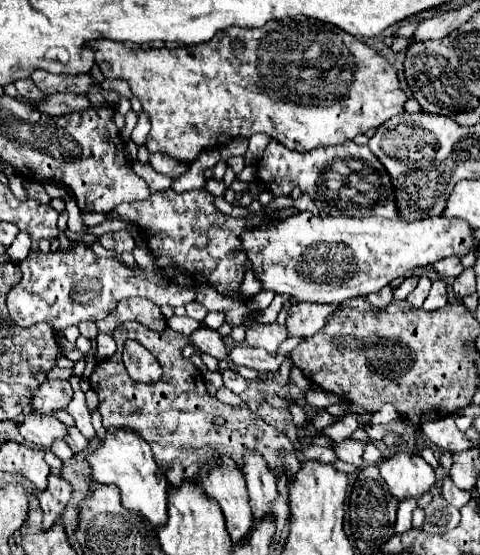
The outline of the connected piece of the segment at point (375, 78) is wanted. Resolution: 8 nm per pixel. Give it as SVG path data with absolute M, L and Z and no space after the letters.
M284 17L284 19L272 19L268 21L262 29L238 29L238 27L230 27L222 33L216 33L208 43L202 45L186 45L186 47L176 47L176 49L128 49L124 43L116 43L116 41L96 41L92 45L96 49L96 63L100 65L104 77L122 77L130 83L132 93L140 99L144 111L150 115L152 121L152 129L148 133L146 139L146 149L150 153L164 153L176 161L196 161L198 155L206 149L218 147L228 143L230 139L236 137L252 137L254 133L266 133L274 139L278 139L282 145L286 145L288 149L296 149L296 151L310 151L316 147L330 147L330 145L340 145L344 141L354 139L360 133L366 133L372 127L380 127L384 121L388 121L390 117L394 117L400 111L404 111L404 101L406 95L404 91L398 87L398 77L396 71L392 69L392 65L370 45L366 45L364 41L360 41L358 37L334 27L334 25L326 25L322 21L314 21L310 17Z

